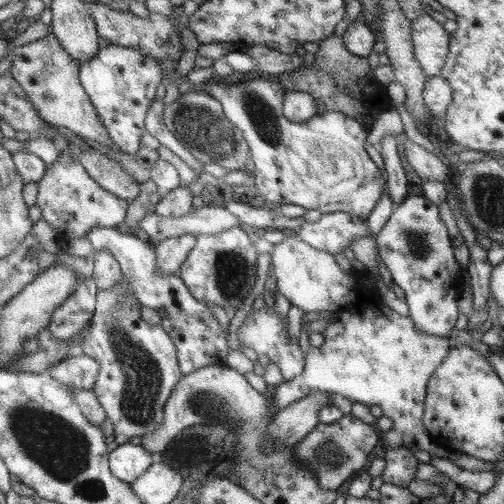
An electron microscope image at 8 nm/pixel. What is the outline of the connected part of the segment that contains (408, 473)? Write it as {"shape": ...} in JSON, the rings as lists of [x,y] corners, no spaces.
{"shape":[[[396,448],[386,451],[386,469],[381,475],[384,484],[394,485],[398,489],[406,490],[410,483],[416,480],[416,470],[419,461],[411,450]]]}

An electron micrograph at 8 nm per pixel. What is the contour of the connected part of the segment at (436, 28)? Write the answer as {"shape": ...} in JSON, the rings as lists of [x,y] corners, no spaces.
{"shape":[[[422,9],[420,17],[411,24],[414,54],[427,77],[438,76],[445,65],[452,35]]]}

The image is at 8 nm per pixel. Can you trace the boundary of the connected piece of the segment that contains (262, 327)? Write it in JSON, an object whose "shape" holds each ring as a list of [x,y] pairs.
{"shape":[[[262,307],[258,313],[247,317],[238,330],[238,339],[245,348],[253,348],[257,354],[267,354],[271,362],[281,370],[283,380],[289,381],[303,373],[305,357],[300,351],[298,340],[291,340],[287,331],[287,318],[282,320],[274,312],[273,307]]]}

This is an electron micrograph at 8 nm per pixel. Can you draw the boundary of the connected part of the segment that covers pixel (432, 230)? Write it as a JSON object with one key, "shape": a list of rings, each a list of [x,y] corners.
{"shape":[[[408,196],[396,204],[392,216],[373,238],[378,246],[377,253],[386,268],[390,270],[393,282],[404,290],[405,300],[409,306],[409,317],[425,333],[450,338],[450,331],[454,328],[460,314],[458,299],[462,292],[461,288],[464,286],[461,275],[464,269],[454,257],[452,238],[448,234],[446,225],[440,219],[438,207],[425,196]]]}

